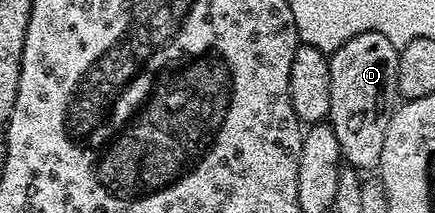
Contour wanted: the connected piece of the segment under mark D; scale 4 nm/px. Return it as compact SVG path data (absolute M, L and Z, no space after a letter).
M377 33L354 35L350 39L346 39L346 43L342 43L342 47L335 49L329 56L330 111L327 120L331 124L334 135L338 135L341 158L357 171L375 170L379 166L384 132L389 119L392 118L394 102L398 97L396 76L398 75L399 58L398 46L390 43L390 39L386 39L386 35L378 35Z

